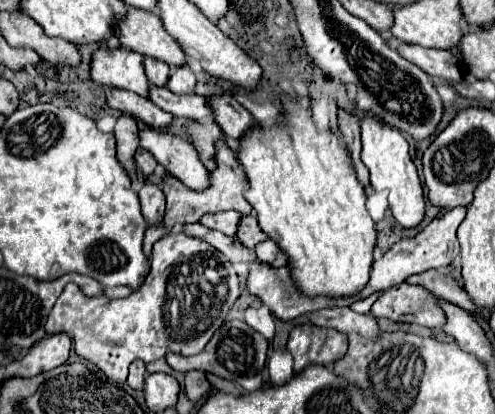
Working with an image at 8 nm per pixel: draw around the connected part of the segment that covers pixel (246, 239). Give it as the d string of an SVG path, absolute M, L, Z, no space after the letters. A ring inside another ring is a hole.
M247 214L241 218L241 230L237 232L237 238L241 240L241 244L255 248L259 242L265 242L269 236L263 234L263 230L257 224L257 216L255 214Z

